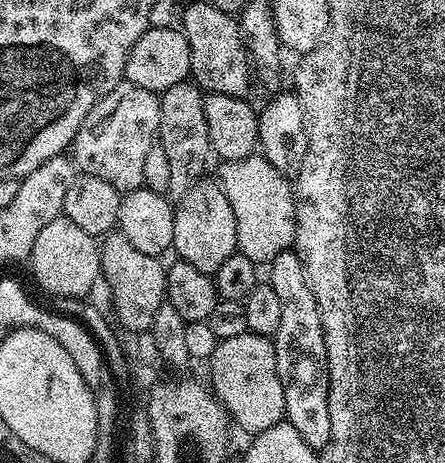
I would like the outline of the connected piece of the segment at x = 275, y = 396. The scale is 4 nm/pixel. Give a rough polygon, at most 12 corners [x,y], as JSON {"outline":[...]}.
{"outline":[[270,338],[218,341],[208,384],[236,428],[286,420]]}

